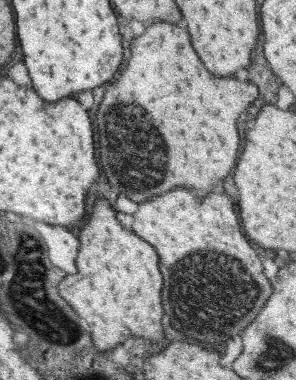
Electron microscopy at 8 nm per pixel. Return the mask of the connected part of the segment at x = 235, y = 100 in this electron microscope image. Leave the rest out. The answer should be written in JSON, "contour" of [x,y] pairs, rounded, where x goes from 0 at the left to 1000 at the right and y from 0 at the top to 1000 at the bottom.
{"contour":[[[514,61],[480,97],[453,103],[446,150],[399,208],[405,213],[372,218],[358,234],[358,255],[324,297],[338,350],[331,429],[365,476],[399,492],[412,513],[466,537],[507,529],[493,518],[527,518],[588,492],[662,497],[662,518],[676,524],[709,508],[797,434],[811,392],[797,318],[872,261],[872,229],[703,192],[642,118],[635,82],[574,61]]]}

